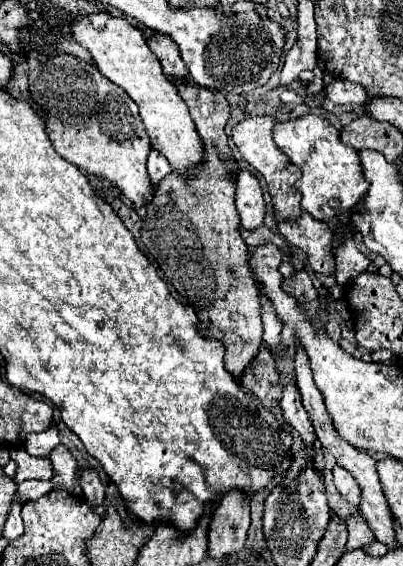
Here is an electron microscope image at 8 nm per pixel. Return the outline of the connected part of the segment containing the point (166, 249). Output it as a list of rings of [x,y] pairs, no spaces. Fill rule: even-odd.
[[[175,79],[175,87],[179,95],[185,99],[189,113],[195,121],[197,133],[203,141],[205,159],[199,167],[191,167],[191,171],[185,171],[185,173],[173,169],[167,175],[167,179],[159,183],[155,191],[155,199],[147,205],[147,219],[143,221],[143,227],[141,227],[141,241],[145,243],[147,251],[155,257],[165,277],[179,291],[181,299],[195,309],[207,311],[209,329],[205,337],[217,339],[223,343],[225,369],[235,377],[235,381],[241,381],[243,371],[247,369],[247,365],[253,363],[263,343],[263,319],[261,319],[261,305],[259,305],[259,289],[251,279],[251,275],[247,275],[247,265],[245,265],[247,245],[237,233],[239,215],[235,211],[235,175],[239,167],[227,145],[227,135],[225,135],[225,125],[231,117],[231,105],[223,93],[197,85],[189,79],[183,79],[183,81]]]

